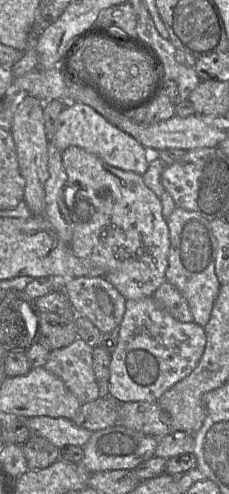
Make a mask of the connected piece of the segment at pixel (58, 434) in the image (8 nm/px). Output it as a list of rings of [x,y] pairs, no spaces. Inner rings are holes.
[[[28,417],[25,426],[29,429],[30,436],[43,437],[58,449],[69,445],[84,448],[93,434],[66,418]]]

